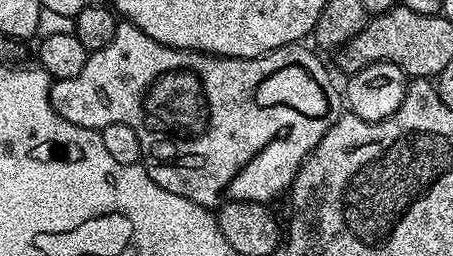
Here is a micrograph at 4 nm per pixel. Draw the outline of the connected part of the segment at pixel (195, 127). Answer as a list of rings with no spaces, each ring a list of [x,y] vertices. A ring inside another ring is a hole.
[[[119,20],[116,35],[112,35],[112,43],[108,43],[108,47],[100,47],[100,51],[89,54],[80,75],[51,84],[50,102],[60,116],[68,119],[68,123],[76,123],[76,127],[101,131],[112,123],[128,123],[128,127],[136,131],[136,139],[140,139],[146,173],[164,191],[184,195],[184,199],[192,199],[192,203],[203,205],[205,209],[211,211],[217,210],[228,201],[270,203],[273,197],[278,197],[281,193],[283,196],[294,184],[294,176],[297,175],[303,161],[310,156],[310,152],[320,143],[320,139],[324,139],[326,132],[337,123],[344,112],[344,97],[339,86],[338,89],[334,86],[325,63],[317,57],[319,54],[313,48],[305,49],[304,46],[302,43],[285,45],[259,57],[216,57],[209,53],[196,53],[193,49],[173,49],[164,43],[156,43],[152,35],[144,35],[144,31],[140,31],[140,27],[136,27],[131,21]]]

